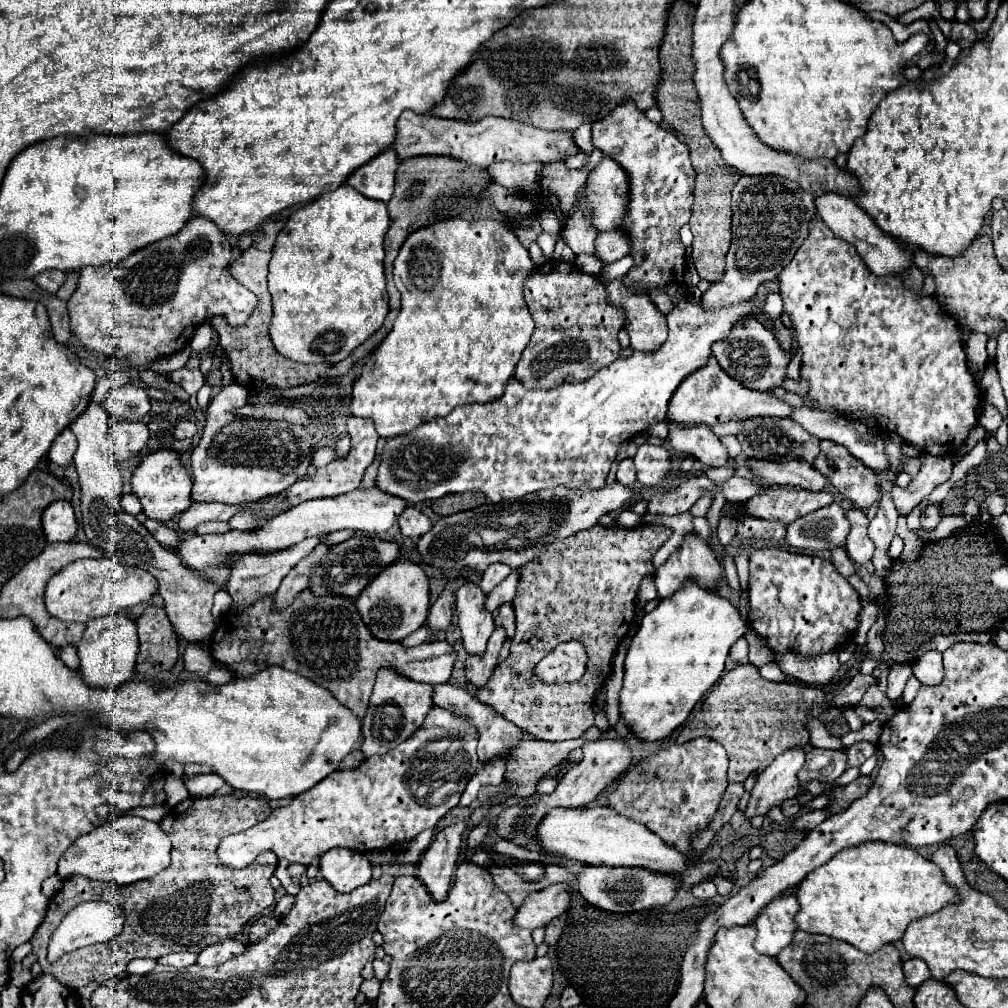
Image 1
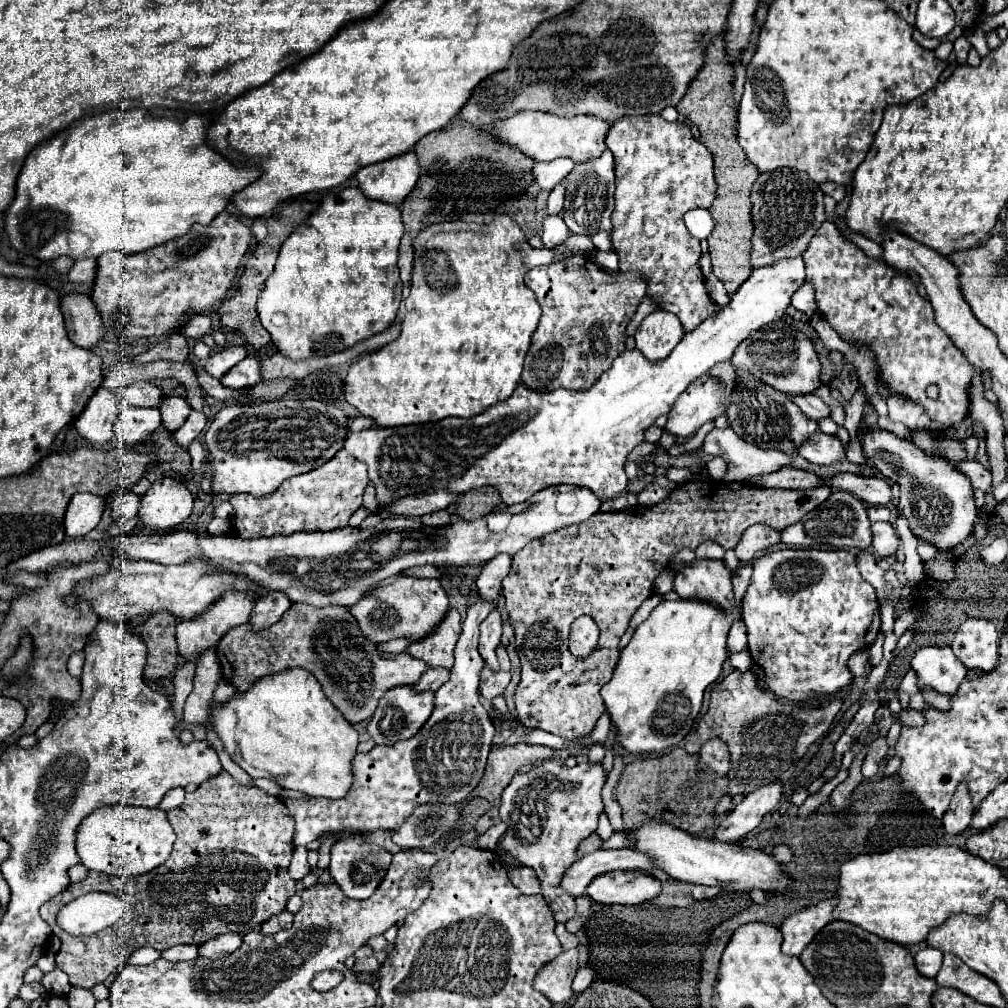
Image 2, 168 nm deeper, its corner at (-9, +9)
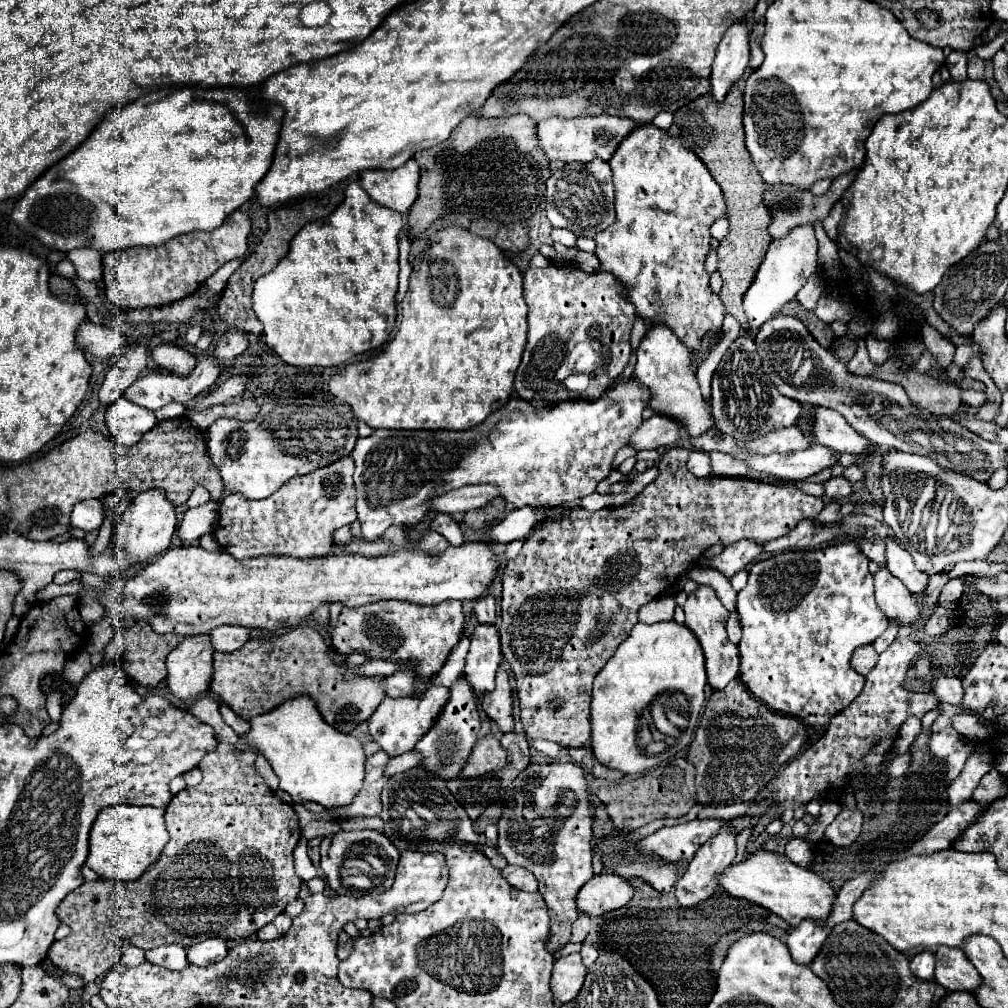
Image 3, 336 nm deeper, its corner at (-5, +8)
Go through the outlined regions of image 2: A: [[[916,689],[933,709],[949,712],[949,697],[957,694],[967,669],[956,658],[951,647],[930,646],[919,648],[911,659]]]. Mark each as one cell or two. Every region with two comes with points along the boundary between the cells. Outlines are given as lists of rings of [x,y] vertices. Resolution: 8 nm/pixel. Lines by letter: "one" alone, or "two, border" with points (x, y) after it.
A: two, border (920, 691), (927, 688), (941, 696), (948, 697)

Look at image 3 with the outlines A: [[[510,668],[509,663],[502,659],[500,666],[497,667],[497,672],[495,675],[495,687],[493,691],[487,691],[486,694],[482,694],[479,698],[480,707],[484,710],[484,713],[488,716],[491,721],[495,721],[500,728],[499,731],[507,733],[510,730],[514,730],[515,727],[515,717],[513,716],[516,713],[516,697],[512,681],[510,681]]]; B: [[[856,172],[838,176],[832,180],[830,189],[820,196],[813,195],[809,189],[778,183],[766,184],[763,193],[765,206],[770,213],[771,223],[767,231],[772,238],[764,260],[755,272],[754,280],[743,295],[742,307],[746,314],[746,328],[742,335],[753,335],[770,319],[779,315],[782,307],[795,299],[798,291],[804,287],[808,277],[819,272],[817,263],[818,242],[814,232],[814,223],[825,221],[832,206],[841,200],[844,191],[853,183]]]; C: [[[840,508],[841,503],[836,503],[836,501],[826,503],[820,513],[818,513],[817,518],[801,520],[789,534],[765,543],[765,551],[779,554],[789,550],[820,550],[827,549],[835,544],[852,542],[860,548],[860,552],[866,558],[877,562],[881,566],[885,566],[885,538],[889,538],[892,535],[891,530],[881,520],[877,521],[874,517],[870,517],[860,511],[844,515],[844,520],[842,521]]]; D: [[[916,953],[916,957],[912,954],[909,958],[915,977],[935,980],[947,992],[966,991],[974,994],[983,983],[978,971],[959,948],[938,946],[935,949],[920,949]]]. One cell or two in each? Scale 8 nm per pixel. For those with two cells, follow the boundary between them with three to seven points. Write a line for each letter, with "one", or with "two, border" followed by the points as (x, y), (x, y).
A: one
B: two, border (813, 225), (811, 223), (801, 224), (792, 228), (784, 236), (772, 240)
C: one
D: two, border (934, 949), (934, 964), (933, 979)

